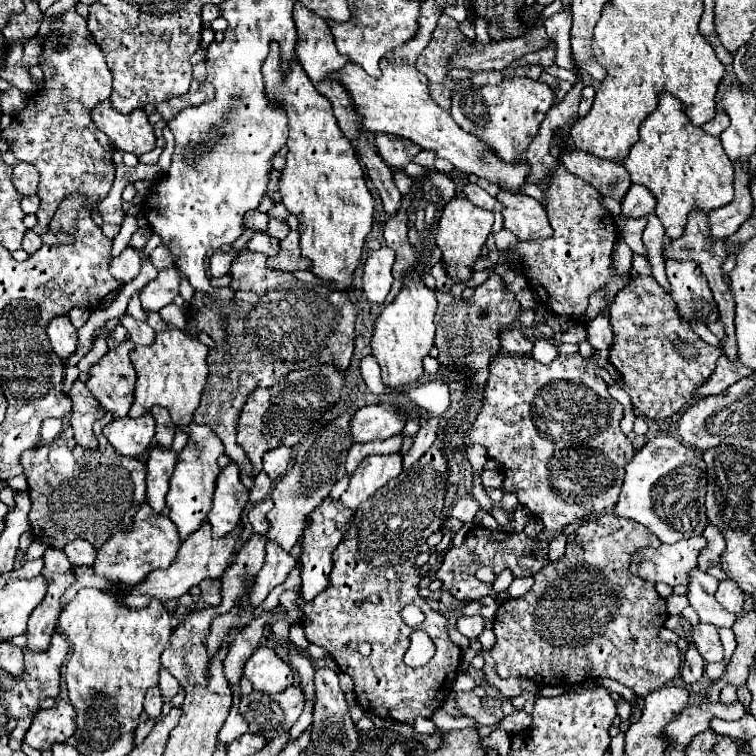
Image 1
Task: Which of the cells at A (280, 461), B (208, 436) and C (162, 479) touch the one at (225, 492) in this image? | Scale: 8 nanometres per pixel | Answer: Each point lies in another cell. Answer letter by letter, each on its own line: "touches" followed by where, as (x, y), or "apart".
A: apart
B: touches (212, 495)
C: apart

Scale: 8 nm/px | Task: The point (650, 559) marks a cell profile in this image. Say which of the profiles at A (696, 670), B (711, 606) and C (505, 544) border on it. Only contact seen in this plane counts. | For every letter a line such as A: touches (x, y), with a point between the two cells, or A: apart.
A: apart
B: touches (689, 575)
C: apart

